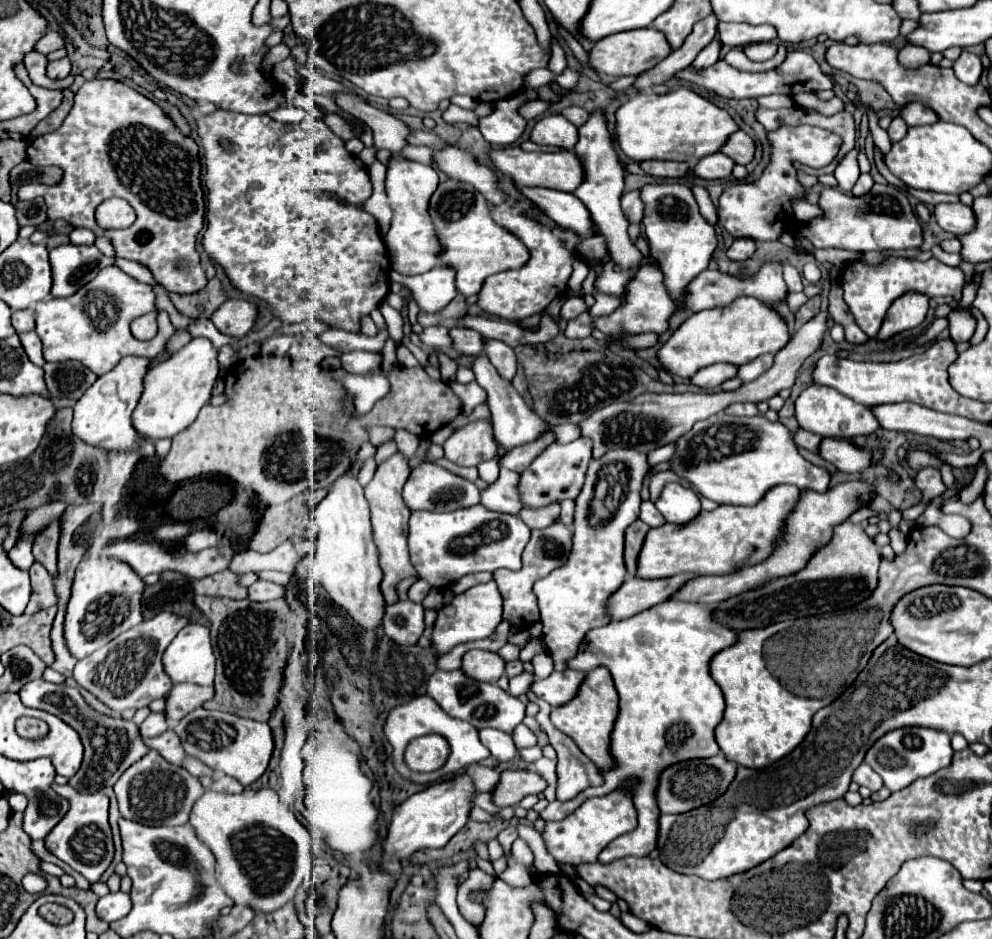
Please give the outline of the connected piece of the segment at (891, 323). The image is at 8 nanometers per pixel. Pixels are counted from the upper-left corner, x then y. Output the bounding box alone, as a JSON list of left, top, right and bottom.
[877,291,929,339]

